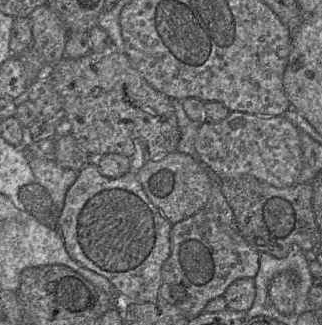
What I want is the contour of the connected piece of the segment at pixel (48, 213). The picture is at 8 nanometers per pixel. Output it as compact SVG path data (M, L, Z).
M36 181L24 185L19 190L19 199L22 208L36 220L49 227L58 229L58 219L61 211L58 211L46 189Z

